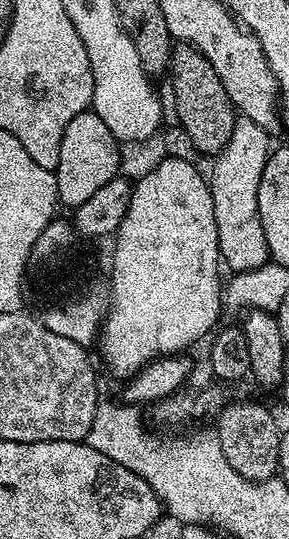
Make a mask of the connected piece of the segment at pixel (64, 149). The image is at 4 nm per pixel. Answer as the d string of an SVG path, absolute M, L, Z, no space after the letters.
M92 110L81 112L65 127L61 142L60 162L55 168L57 194L61 205L75 208L89 196L96 194L105 182L115 179L119 171L119 145L108 126Z

